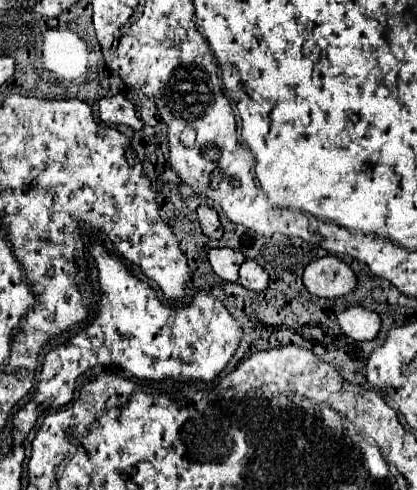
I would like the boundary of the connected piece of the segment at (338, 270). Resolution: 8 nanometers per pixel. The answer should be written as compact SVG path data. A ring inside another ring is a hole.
M337 256L313 260L303 272L305 288L321 298L337 298L355 290L357 278L353 270Z

